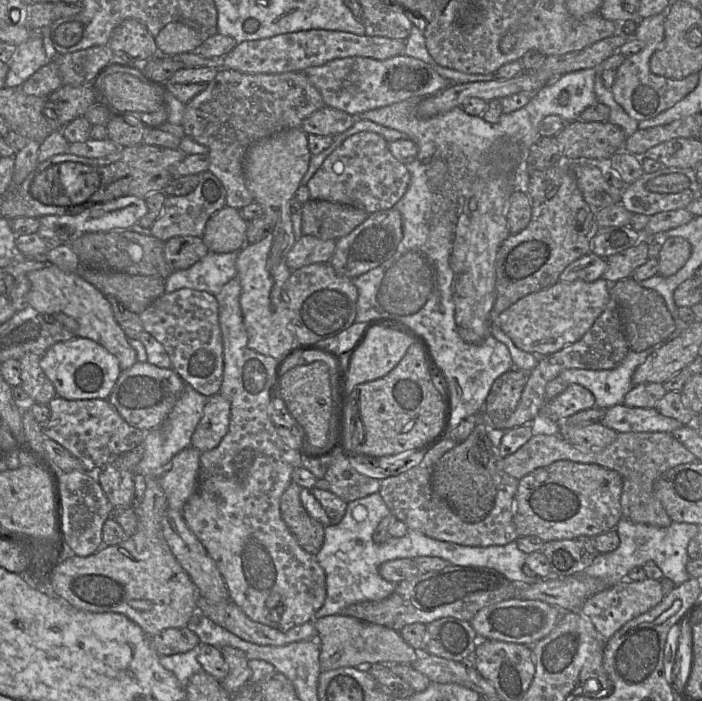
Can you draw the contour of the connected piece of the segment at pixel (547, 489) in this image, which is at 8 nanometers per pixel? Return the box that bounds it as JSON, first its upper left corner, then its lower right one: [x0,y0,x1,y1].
[514,460,622,542]

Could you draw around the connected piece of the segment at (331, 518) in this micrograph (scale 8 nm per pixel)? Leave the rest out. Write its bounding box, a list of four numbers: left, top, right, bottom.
[300,486,347,526]

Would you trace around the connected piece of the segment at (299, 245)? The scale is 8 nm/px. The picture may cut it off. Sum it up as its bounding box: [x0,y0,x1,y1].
[286,235,336,271]

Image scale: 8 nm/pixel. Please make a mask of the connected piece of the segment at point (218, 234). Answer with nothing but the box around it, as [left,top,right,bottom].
[202,206,247,252]

